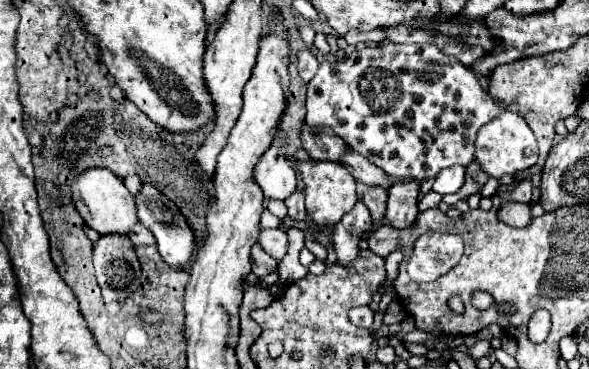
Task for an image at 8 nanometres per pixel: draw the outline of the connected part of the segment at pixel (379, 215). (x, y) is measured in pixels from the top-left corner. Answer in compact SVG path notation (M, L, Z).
M368 188L362 196L362 202L366 204L366 208L372 214L374 222L384 222L384 210L386 210L386 200L388 194L382 188Z

